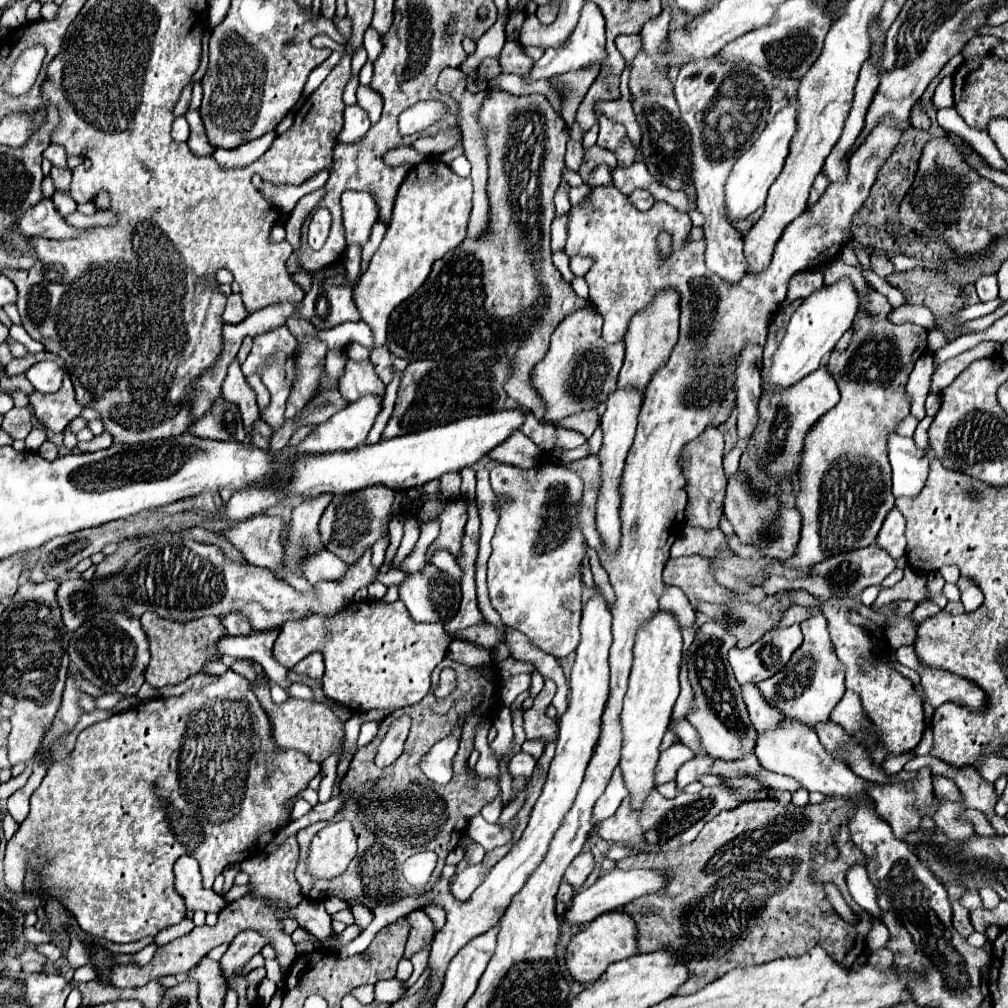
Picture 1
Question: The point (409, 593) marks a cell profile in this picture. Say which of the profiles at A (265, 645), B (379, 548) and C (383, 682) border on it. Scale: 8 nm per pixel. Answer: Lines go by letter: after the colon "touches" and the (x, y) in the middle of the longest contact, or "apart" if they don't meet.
A: apart
B: apart
C: touches (415, 619)

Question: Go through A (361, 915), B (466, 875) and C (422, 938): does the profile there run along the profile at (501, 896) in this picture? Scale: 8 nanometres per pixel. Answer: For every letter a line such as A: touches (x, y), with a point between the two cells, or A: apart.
A: touches (371, 920)
B: touches (472, 891)
C: touches (413, 910)

